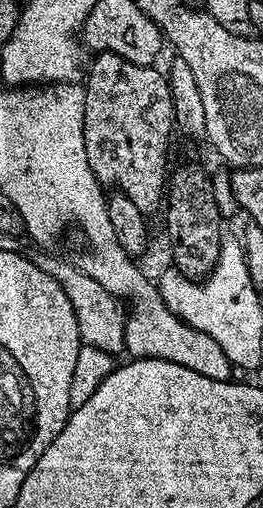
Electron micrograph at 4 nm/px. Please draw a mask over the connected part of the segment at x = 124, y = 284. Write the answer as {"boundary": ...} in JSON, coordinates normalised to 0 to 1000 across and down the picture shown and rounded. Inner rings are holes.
{"boundary":[[[293,413],[293,429],[354,429],[354,445],[384,445],[384,461],[319,461],[316,469],[354,508],[346,551],[376,551],[407,575],[483,596],[471,687],[498,693],[506,705],[635,709],[696,717],[772,740],[802,740],[802,748],[875,750],[890,742],[894,722],[848,685],[833,685],[833,677],[817,677],[787,654],[703,640],[665,622],[665,614],[650,614],[650,606],[635,606],[586,549],[578,555],[548,547],[532,528],[506,518],[517,514],[479,500],[452,472],[437,472],[437,449],[422,449],[422,425],[407,425],[407,413]]]}

